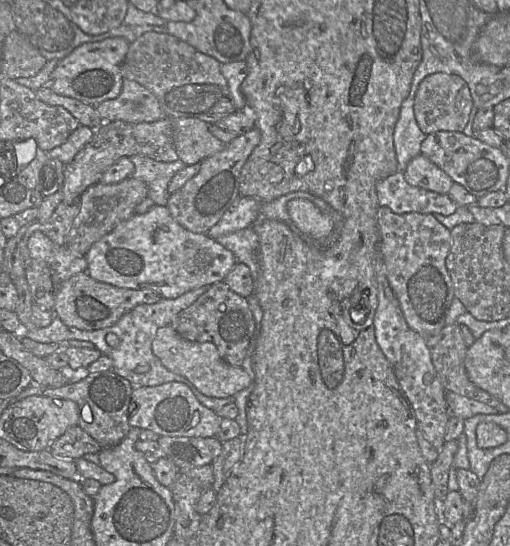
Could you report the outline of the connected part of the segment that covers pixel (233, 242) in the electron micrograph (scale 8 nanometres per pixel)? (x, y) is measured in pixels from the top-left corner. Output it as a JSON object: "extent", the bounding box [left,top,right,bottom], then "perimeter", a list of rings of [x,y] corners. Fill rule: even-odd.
{"extent":[218,226,259,279],"perimeter":[[[253,226],[219,236],[218,243],[232,251],[239,262],[245,263],[255,279],[259,272],[259,236]]]}

